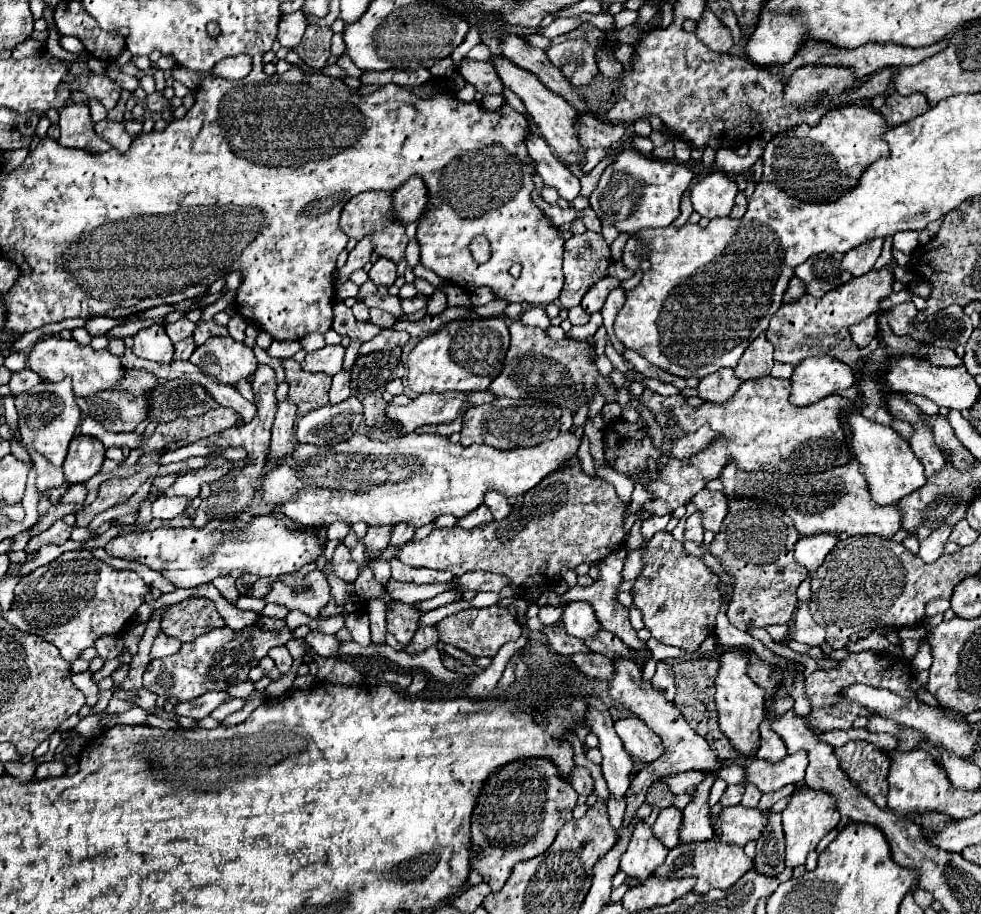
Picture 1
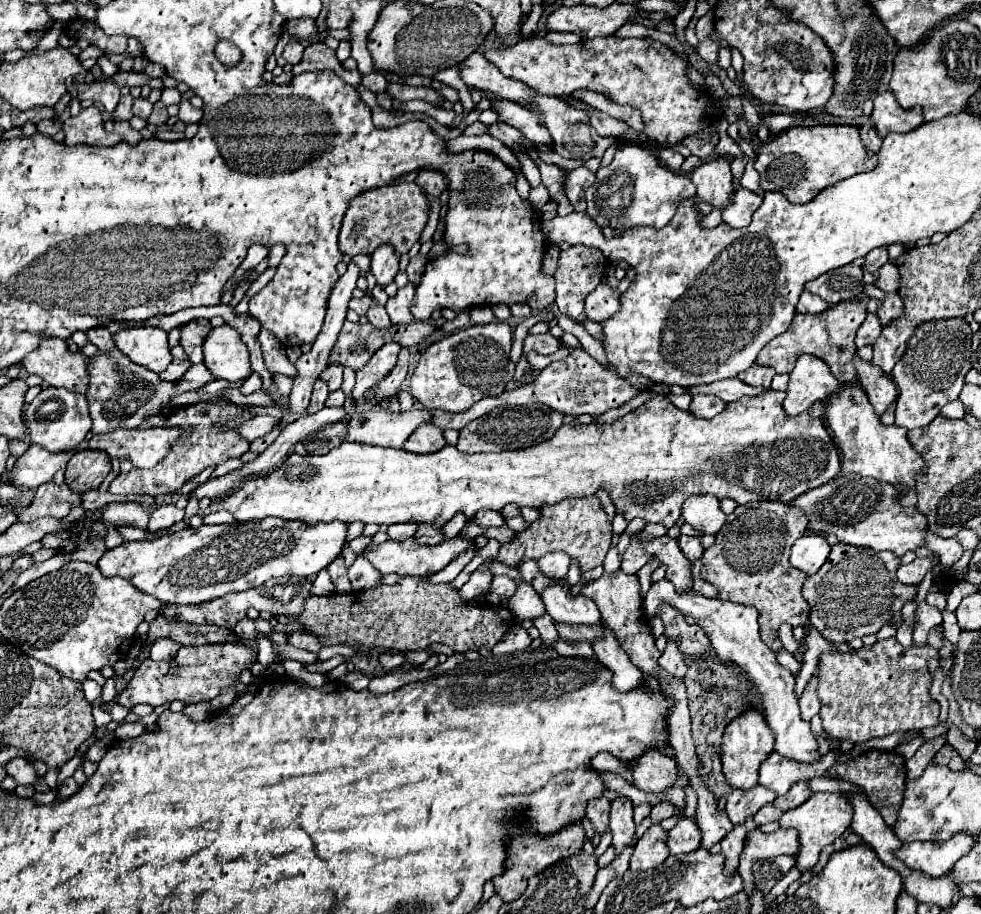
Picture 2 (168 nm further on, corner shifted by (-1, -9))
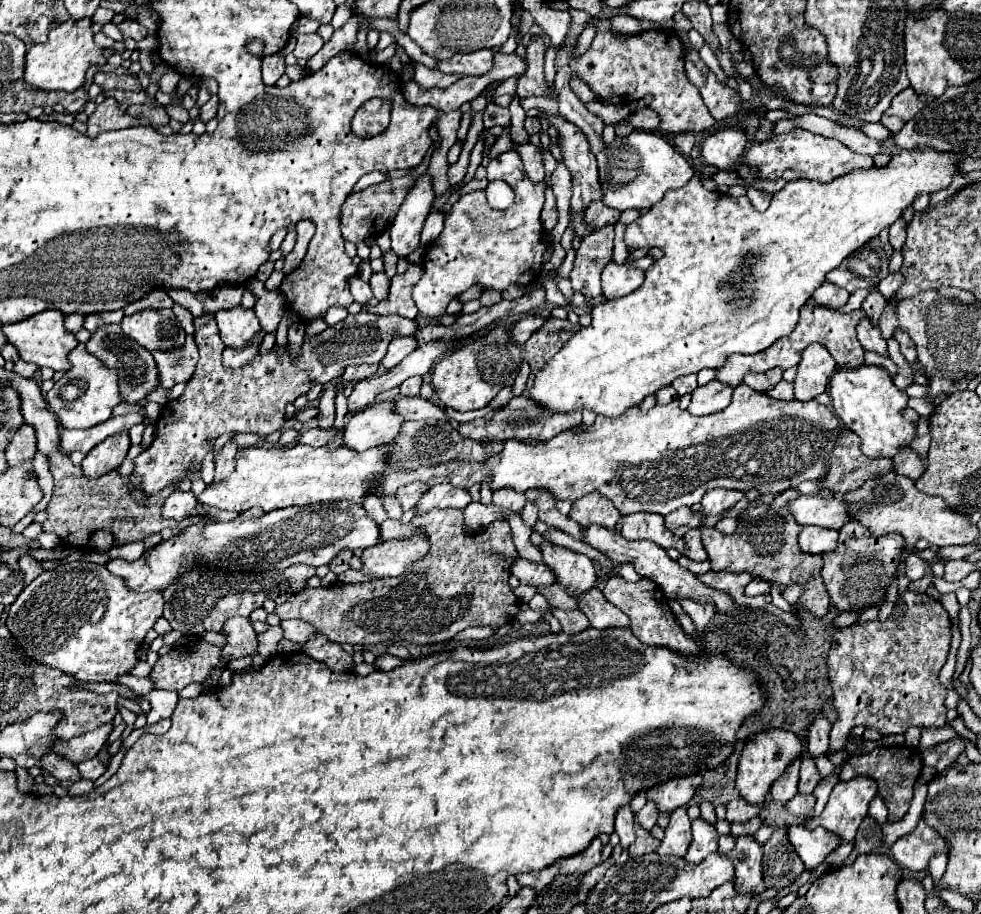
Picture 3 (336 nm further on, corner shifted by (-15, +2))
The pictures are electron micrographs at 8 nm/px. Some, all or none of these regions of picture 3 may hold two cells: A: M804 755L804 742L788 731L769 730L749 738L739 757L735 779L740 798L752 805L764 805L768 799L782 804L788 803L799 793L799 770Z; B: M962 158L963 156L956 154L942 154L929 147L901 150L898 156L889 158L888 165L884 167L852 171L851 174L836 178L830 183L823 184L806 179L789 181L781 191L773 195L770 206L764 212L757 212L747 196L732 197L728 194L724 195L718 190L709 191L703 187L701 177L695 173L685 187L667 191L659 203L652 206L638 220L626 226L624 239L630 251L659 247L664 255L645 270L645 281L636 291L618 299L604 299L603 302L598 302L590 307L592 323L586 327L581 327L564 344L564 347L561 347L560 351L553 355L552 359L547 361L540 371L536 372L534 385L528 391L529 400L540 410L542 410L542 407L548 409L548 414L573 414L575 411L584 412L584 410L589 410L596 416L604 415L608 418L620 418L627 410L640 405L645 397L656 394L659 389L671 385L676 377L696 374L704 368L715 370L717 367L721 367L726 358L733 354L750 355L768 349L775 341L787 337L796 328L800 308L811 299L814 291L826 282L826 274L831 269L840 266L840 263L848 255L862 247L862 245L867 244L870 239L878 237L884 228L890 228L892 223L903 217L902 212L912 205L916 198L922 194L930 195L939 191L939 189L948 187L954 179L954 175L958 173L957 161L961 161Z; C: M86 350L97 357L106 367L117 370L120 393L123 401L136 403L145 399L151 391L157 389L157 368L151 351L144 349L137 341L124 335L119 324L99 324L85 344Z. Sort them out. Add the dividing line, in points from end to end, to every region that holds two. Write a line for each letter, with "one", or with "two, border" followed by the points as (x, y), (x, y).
A: two, border (800, 758), (798, 757), (793, 761), (771, 785), (768, 798)
B: one
C: one

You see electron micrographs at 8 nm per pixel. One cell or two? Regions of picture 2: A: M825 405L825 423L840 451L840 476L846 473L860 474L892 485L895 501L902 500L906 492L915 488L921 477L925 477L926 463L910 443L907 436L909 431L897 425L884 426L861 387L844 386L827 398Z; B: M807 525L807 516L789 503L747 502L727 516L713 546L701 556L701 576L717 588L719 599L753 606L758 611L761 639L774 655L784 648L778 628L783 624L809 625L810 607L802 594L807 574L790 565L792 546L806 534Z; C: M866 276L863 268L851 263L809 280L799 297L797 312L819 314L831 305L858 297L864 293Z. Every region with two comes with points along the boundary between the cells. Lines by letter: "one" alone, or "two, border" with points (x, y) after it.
A: one
B: one
C: two, border (805, 289), (818, 296), (831, 304)

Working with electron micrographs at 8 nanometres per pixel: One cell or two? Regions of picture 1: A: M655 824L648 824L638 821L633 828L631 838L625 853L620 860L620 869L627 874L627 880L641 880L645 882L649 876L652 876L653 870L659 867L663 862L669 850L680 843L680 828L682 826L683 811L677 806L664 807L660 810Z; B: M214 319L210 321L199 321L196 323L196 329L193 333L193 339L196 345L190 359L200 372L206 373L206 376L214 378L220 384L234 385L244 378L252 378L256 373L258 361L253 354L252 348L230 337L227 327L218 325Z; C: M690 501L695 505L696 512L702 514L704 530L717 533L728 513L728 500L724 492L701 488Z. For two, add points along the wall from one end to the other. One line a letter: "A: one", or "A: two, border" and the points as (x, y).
A: two, border (652, 827), (651, 830), (654, 836), (669, 849)
B: two, border (228, 336), (211, 336), (196, 346)
C: one

